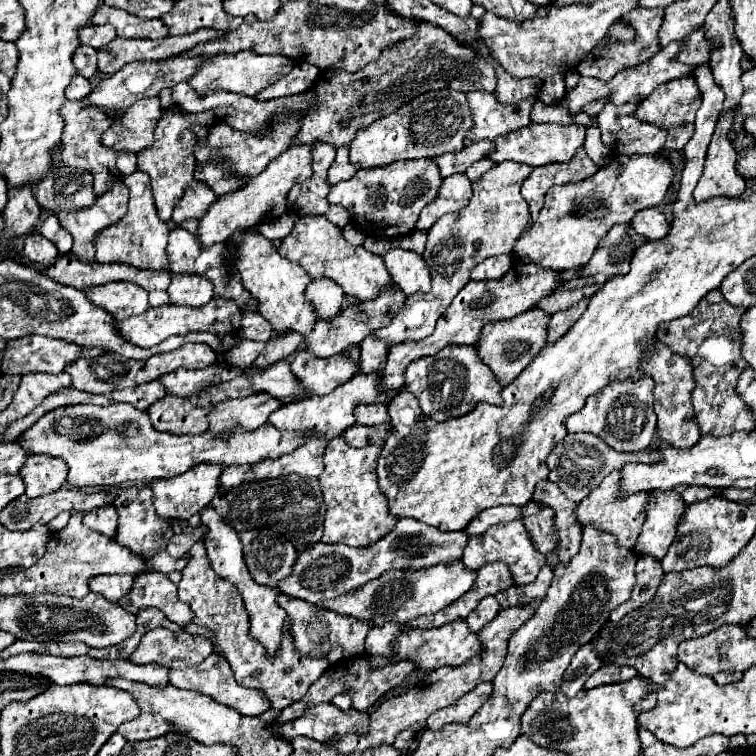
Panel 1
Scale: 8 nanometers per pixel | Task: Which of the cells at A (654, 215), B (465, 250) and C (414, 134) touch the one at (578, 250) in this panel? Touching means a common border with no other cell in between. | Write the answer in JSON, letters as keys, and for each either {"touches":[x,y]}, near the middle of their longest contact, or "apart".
{"A":{"touches":[642,209]},"B":{"touches":[517,239]},"C":"apart"}

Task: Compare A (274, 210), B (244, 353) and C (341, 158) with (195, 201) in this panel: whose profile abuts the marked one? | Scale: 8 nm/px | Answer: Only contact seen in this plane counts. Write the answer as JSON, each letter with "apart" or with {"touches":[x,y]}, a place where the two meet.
{"A":{"touches":[208,207]},"B":"apart","C":"apart"}

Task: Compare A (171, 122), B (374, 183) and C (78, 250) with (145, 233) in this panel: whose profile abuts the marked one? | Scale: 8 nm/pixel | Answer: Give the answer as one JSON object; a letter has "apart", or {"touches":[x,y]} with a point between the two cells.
{"A":{"touches":[152,194]},"B":"apart","C":{"touches":[117,222]}}

